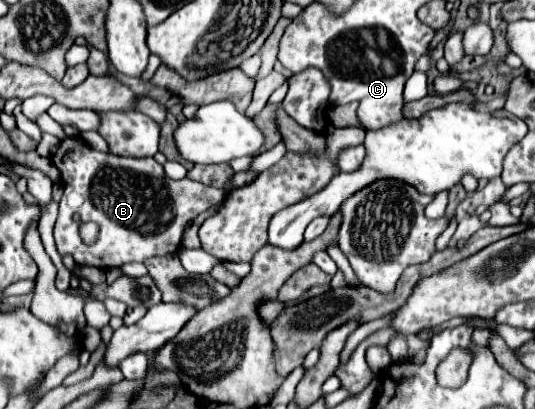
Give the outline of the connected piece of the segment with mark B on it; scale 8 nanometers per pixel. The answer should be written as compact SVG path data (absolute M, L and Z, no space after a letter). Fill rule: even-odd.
M80 136L64 138L54 152L52 162L60 170L64 186L60 214L54 226L56 248L62 256L72 254L76 264L96 266L100 270L116 268L126 262L142 262L148 256L174 254L180 248L186 222L194 220L200 212L226 196L224 190L190 178L168 178L162 164L154 158L102 154ZM74 214L78 214L82 222L96 222L100 226L94 246L86 246L80 240Z

